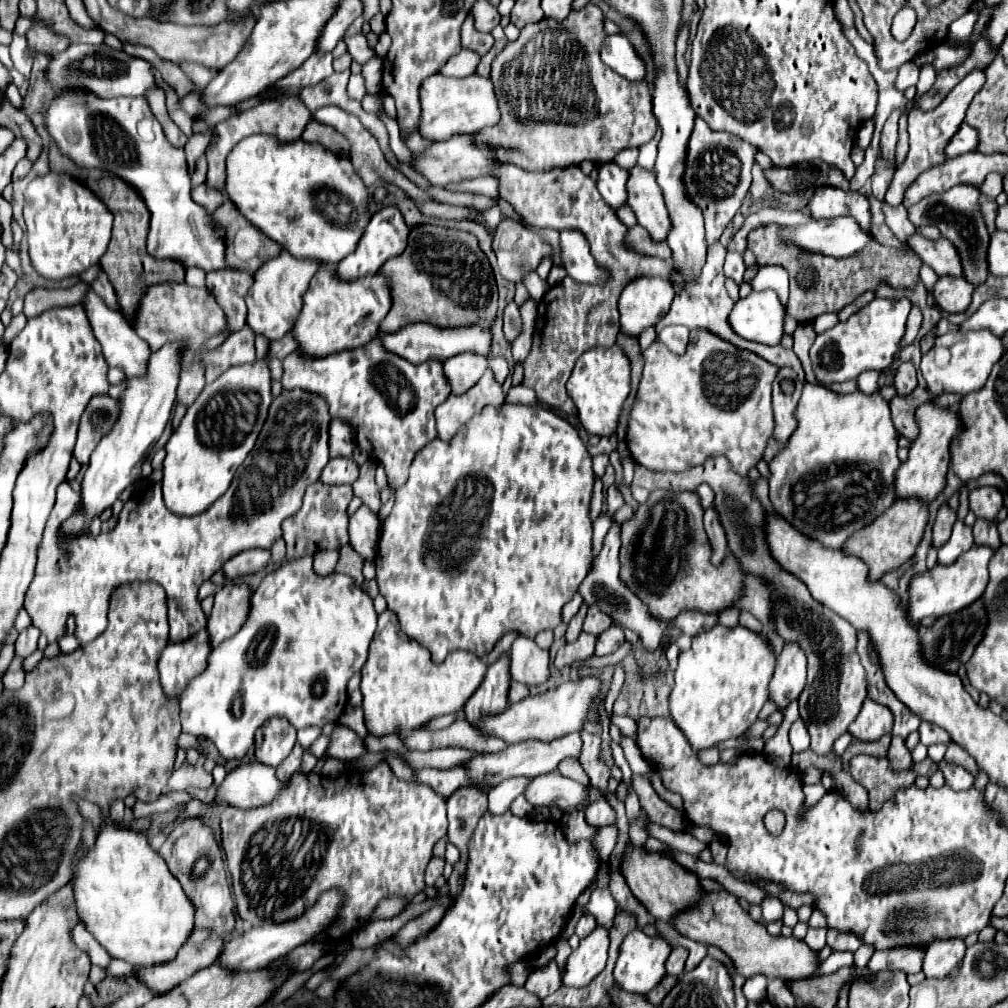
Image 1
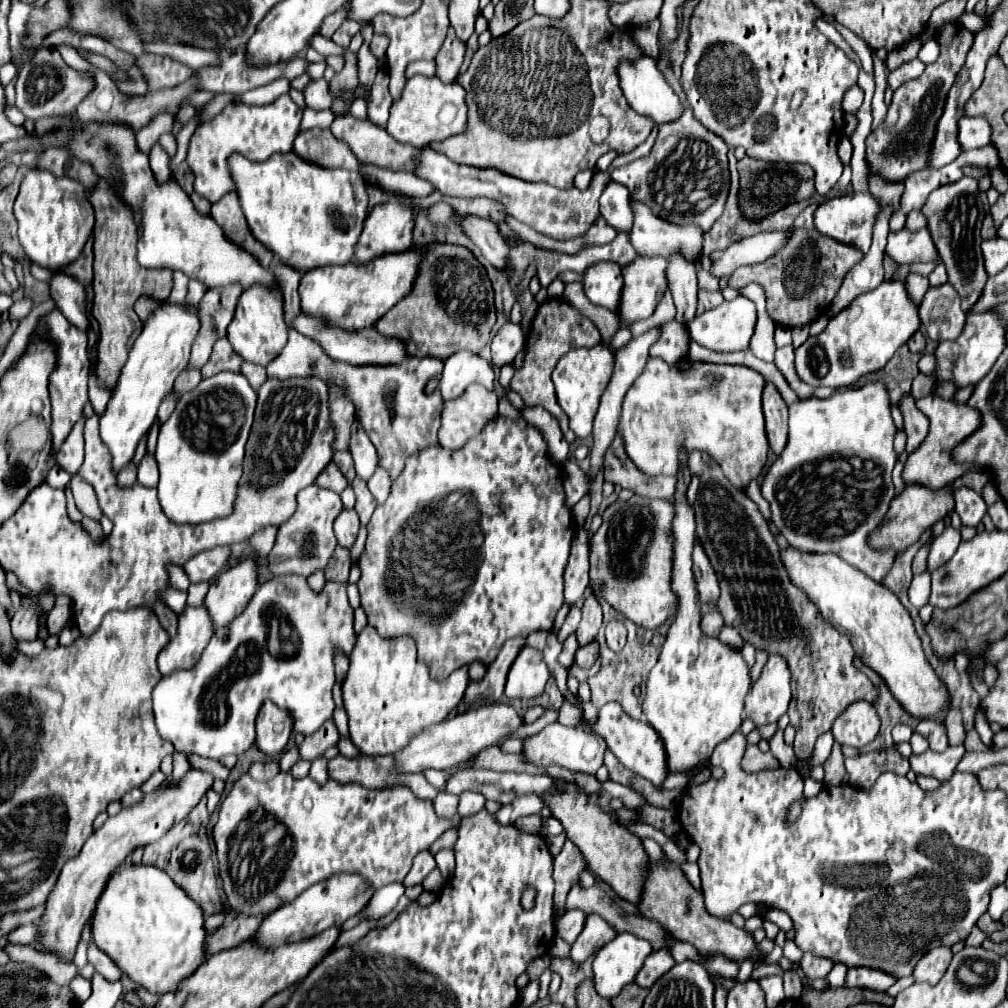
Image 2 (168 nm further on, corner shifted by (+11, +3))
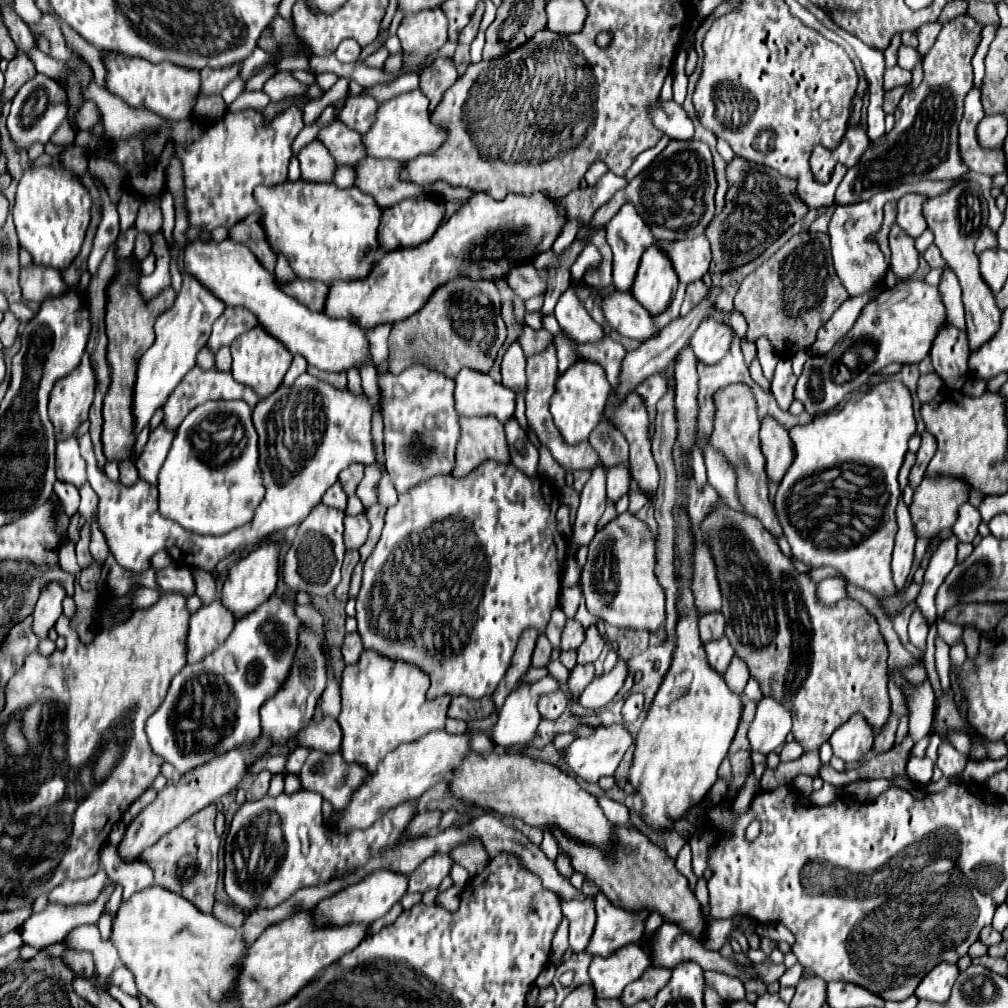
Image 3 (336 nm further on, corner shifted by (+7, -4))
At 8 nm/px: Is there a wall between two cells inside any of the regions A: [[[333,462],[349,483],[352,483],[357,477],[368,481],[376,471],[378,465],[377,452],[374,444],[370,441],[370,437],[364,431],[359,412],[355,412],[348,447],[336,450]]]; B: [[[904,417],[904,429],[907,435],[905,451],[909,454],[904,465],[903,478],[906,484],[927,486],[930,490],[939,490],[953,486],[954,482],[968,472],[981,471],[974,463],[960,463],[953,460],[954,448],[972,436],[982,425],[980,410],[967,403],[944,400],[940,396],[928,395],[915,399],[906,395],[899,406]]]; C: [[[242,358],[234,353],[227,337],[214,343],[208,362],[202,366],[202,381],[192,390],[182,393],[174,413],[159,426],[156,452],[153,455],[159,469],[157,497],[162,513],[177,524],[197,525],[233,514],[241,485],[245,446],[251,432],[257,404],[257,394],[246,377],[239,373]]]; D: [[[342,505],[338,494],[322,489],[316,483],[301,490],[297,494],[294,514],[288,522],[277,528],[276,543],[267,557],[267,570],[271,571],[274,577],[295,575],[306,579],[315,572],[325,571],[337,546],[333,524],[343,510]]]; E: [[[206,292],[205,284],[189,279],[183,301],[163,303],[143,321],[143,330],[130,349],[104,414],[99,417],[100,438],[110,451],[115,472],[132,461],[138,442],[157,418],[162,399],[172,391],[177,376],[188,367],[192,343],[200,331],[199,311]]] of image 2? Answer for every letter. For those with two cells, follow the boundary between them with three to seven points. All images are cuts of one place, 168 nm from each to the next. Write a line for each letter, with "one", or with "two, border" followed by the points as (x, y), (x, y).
A: two, border (348, 447), (354, 462), (357, 476)
B: two, border (915, 399), (914, 404), (926, 416), (929, 427), (924, 440), (909, 455)
C: two, border (238, 372), (218, 372), (209, 377), (202, 378)
D: one
E: one

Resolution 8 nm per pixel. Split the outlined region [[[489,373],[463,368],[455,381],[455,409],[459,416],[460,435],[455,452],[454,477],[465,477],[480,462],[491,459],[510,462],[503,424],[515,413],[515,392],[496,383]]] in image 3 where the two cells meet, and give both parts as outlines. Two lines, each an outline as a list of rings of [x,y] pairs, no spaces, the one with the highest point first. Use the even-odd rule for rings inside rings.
[[[463,368],[457,373],[457,377],[453,378],[455,409],[458,416],[493,416],[505,424],[515,413],[515,392],[501,383],[496,383],[488,374],[471,368]]]
[[[459,416],[460,435],[455,452],[454,477],[465,477],[480,462],[491,459],[499,463],[510,462],[509,449],[503,423],[493,416]]]

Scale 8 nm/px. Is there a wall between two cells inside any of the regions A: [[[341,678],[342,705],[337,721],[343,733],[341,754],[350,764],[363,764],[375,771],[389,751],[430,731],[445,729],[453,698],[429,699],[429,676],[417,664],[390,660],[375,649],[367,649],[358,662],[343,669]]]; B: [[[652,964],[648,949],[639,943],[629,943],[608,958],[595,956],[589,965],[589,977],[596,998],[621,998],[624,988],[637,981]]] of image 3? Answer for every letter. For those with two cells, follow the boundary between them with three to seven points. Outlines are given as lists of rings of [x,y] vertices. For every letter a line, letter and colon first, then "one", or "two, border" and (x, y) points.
A: one
B: one

